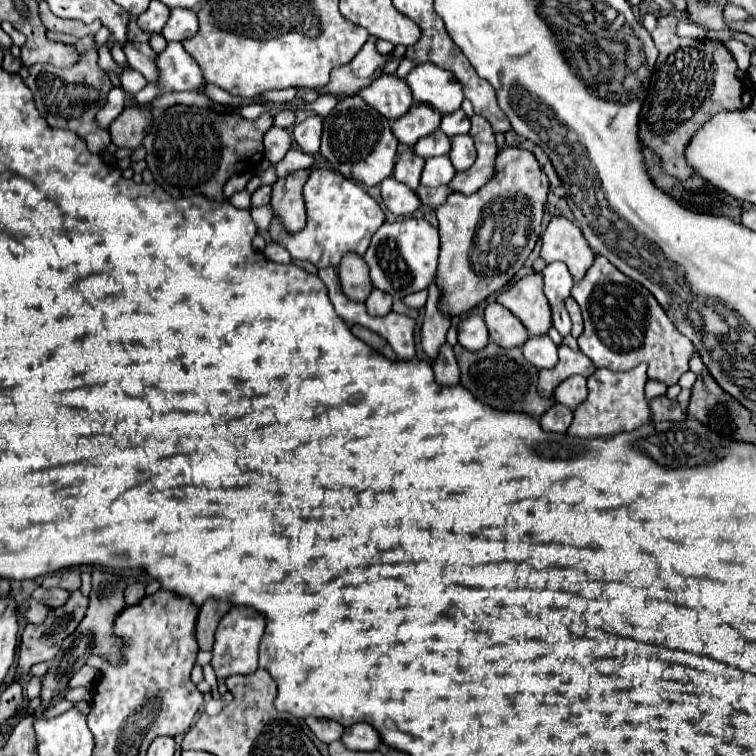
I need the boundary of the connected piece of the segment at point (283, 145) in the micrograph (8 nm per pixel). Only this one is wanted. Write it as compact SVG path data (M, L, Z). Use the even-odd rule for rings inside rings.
M272 126L264 134L264 156L272 164L278 164L286 156L286 152L290 150L290 144L292 144L292 138L290 138L288 130L278 128L278 126Z

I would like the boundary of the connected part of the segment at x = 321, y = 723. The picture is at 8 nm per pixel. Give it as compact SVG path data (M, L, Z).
M310 716L310 718L306 720L306 724L308 724L308 728L314 732L314 736L316 736L320 742L324 742L324 744L332 744L332 742L340 740L340 736L342 736L342 732L344 732L344 728L342 728L338 722L334 722L334 720L320 720L320 718Z

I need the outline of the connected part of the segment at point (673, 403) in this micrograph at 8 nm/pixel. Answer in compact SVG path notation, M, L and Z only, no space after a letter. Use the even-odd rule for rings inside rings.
M658 396L652 400L652 420L654 422L664 422L664 420L684 420L688 414L680 408L678 400L670 400L668 396Z

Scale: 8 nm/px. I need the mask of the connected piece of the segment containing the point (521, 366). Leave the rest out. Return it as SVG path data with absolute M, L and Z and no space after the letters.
M488 342L482 350L470 352L454 346L454 356L460 366L460 384L468 388L480 402L498 408L498 410L514 410L514 412L526 412L534 418L540 418L548 406L552 406L554 398L540 398L540 392L536 390L538 382L538 370L530 362L526 362L520 348L504 350L502 346L496 346L494 342Z

